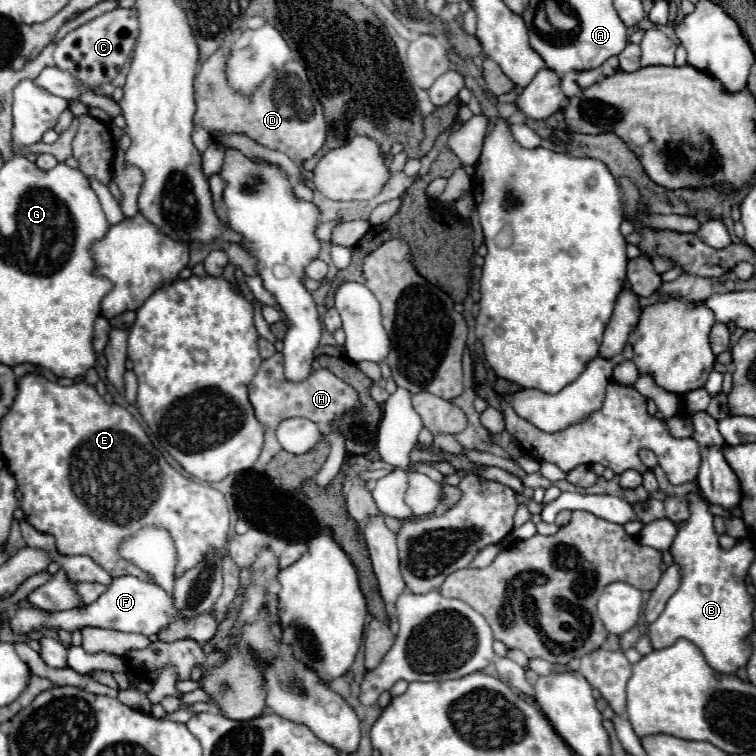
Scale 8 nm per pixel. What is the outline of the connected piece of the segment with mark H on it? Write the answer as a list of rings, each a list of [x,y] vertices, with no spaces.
[[[276,352],[272,358],[262,362],[254,380],[248,386],[248,392],[250,392],[250,402],[254,406],[256,418],[266,426],[266,442],[258,458],[260,466],[266,466],[280,452],[280,444],[274,436],[274,428],[276,424],[280,424],[280,420],[302,416],[314,420],[320,426],[326,426],[334,418],[358,406],[358,392],[352,386],[348,386],[344,380],[340,380],[336,374],[328,372],[328,368],[312,370],[308,374],[308,380],[302,380],[300,384],[292,384],[290,380],[284,380],[284,360],[280,352]]]

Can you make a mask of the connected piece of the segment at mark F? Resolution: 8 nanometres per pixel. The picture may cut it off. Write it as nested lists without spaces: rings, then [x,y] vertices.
[[[120,576],[114,578],[108,590],[92,604],[86,608],[74,608],[74,610],[64,610],[64,612],[44,612],[38,608],[30,610],[18,610],[16,616],[12,618],[10,626],[18,634],[28,634],[30,630],[36,628],[64,628],[68,632],[84,626],[100,626],[100,628],[110,628],[110,630],[120,630],[120,632],[138,632],[144,636],[154,636],[160,630],[168,628],[180,612],[174,606],[174,596],[164,592],[154,582],[140,580],[136,576]]]

